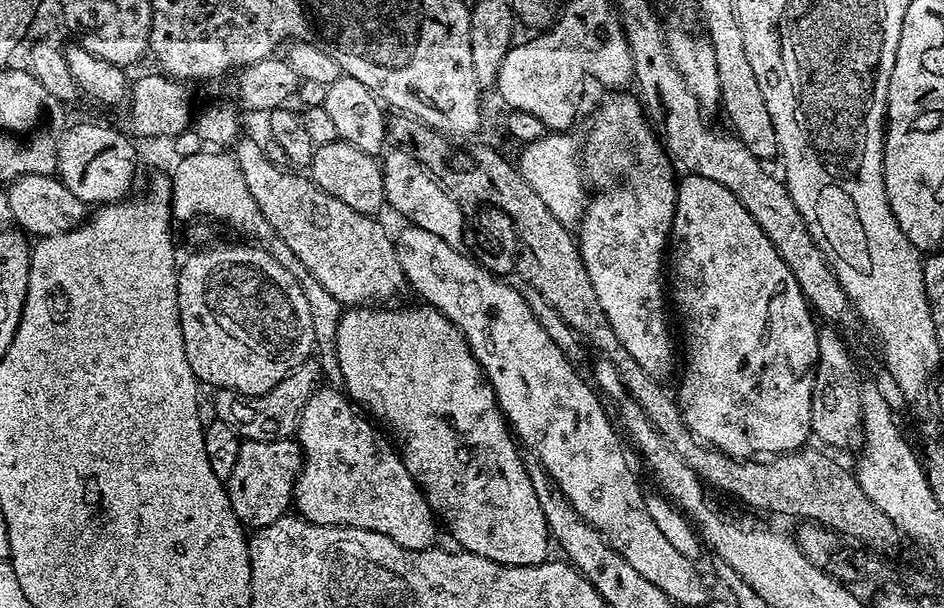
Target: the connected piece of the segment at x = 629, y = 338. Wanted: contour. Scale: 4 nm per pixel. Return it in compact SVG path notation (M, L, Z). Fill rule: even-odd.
M608 94L592 116L588 137L582 140L583 175L600 193L593 200L591 197L585 207L578 225L578 243L586 274L590 274L590 282L598 294L598 306L602 306L610 326L614 326L618 342L626 346L630 358L634 358L646 374L664 382L676 364L676 352L678 356L677 345L676 348L672 345L672 336L668 333L668 316L664 313L666 284L660 281L660 271L666 268L666 249L676 213L678 175L672 169L673 157L666 151L661 137L657 133L655 136L648 125L645 105L635 95L624 95L628 94Z

